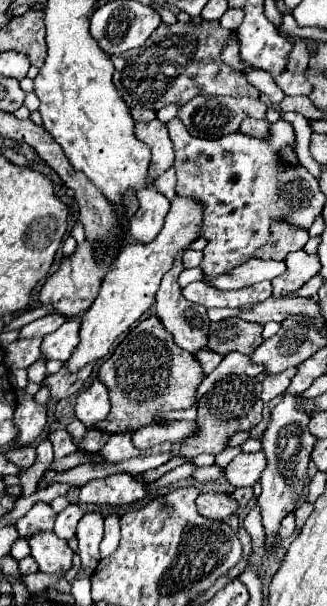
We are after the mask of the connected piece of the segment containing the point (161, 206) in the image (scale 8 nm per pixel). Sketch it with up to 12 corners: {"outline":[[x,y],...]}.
{"outline":[[150,182],[136,192],[140,208],[128,234],[150,242],[164,226],[170,200]]}

